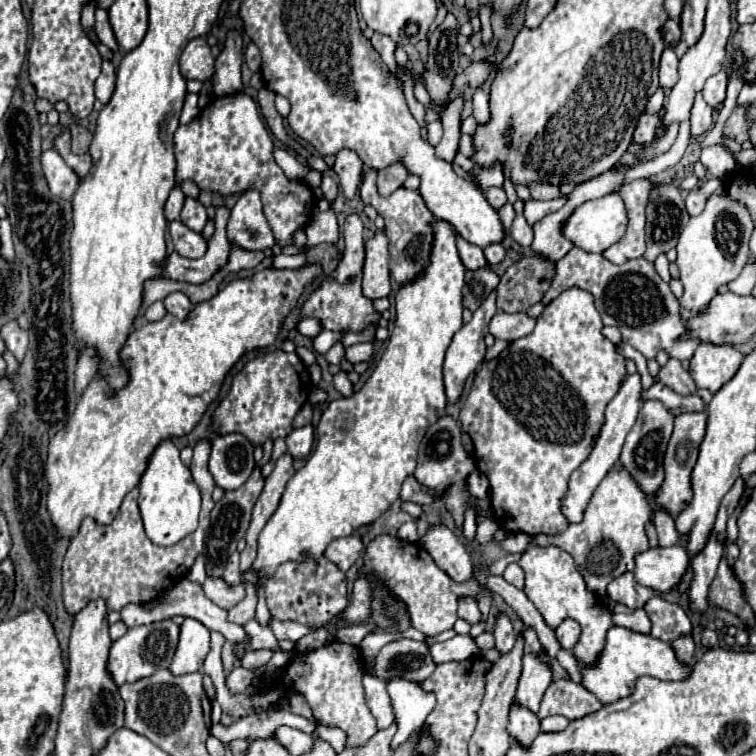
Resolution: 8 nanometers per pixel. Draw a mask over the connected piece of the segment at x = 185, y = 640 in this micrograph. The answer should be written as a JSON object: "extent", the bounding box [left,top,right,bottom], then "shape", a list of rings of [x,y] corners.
{"extent":[168,619,210,675],"shape":[[[186,619],[180,627],[180,643],[168,671],[172,675],[188,675],[200,671],[208,655],[208,647],[210,631],[202,623],[196,623],[196,619]]]}

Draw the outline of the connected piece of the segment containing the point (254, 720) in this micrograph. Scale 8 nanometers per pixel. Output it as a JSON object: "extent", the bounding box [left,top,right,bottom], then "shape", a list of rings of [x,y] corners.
{"extent":[212,709,314,743],"shape":[[[272,709],[272,711],[264,711],[258,715],[248,715],[238,719],[232,725],[222,725],[222,723],[214,723],[212,725],[212,735],[216,739],[220,739],[222,743],[230,743],[234,739],[274,739],[274,733],[278,727],[294,727],[300,731],[314,731],[314,723],[310,723],[308,719],[294,715],[286,709]]]}

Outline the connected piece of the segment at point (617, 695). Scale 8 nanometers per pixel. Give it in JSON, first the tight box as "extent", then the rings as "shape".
{"extent":[582,625,692,705],"shape":[[[614,625],[608,631],[606,647],[604,647],[604,655],[600,655],[600,663],[596,663],[596,667],[582,669],[582,685],[590,693],[594,693],[600,703],[608,705],[608,703],[614,703],[622,697],[632,695],[636,681],[642,675],[650,675],[656,679],[682,681],[682,679],[688,679],[690,673],[692,673],[692,663],[682,663],[676,657],[670,643],[666,643],[662,639],[654,639],[652,635],[628,631],[624,627]]]}

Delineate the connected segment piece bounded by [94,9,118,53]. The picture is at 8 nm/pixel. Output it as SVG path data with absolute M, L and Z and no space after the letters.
M96 9L96 35L100 39L100 43L104 43L106 47L110 47L114 53L118 51L118 43L116 43L116 37L112 33L112 27L110 27L110 21L108 21L108 13L104 9Z

